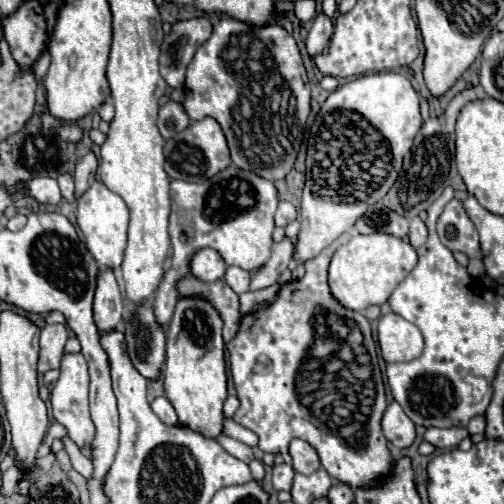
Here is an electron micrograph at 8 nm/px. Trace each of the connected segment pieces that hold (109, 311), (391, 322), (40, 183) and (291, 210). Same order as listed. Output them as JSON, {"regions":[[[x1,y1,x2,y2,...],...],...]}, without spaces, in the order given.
{"regions":[[[99,268,97,272,93,314,97,328,105,332,111,332,123,318,123,298,111,268]],[[395,312,379,318,377,338,385,362,409,362,423,352,423,336,419,328]],[[37,176,27,182,19,180,17,188,25,190,27,196,31,196,33,200,37,200,41,204,59,204,59,200,61,200,61,190,59,190,57,180,49,178,49,176]],[[279,202,279,208,275,212,275,224,277,226,287,226,297,218,297,210,291,202]]]}

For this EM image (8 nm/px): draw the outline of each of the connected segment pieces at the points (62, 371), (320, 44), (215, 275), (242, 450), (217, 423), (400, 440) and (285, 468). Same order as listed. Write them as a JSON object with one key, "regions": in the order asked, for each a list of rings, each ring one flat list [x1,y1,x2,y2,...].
{"regions":[[[65,354,59,368,59,380,51,390,51,406,53,406,55,420,69,430,69,438,77,446,89,446,91,436,95,436,95,424,91,424,87,394,89,394,89,374,87,374,87,362,83,354]],[[325,14,315,16,313,26,311,26,311,30,309,30,309,34,307,34,307,40,305,40,307,54,309,54,311,58,317,56,317,54,321,54,321,52,327,48,331,34,333,34,333,24,331,24,331,20,329,20]],[[203,248,199,250,193,260,191,260,191,272,203,280,203,282,217,282,225,276,227,264,223,264,223,258,219,256,219,252,211,250,211,248]],[[225,435,219,436,216,440,229,454,233,454,235,458,239,458,239,460,243,460,243,462,251,462,251,460,253,460,253,450,251,450,247,444,237,442,237,440,233,440,233,438,227,438]],[[181,296,177,300,171,326,167,328,167,360,163,370,167,398,179,416,179,424,207,438,217,438,225,420,223,402,227,400,227,374,221,328,223,320,215,306,195,296]],[[395,400,387,404,387,410,381,420,381,428,385,438,391,442,391,446,399,450,411,446,415,440,415,424,409,420,409,416,403,412,403,408]],[[289,464,273,466,273,486,275,486,275,490,289,490,293,474,295,474,295,470]]]}

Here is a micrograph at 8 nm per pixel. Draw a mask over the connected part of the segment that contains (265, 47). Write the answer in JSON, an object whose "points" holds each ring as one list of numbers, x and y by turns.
{"points":[[221,18,215,22,211,38,197,50,193,62,187,68,185,96,187,98,183,106,191,120,211,116,221,124,235,166,251,170,267,180,281,180,291,172,311,110,311,88,295,38,283,26,277,22,253,26,235,18]]}

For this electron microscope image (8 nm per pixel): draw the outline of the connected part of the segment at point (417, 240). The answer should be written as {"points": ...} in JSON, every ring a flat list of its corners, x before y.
{"points":[[413,218,411,220,411,230,409,230,409,240,413,248,419,248,427,242,427,226,421,218]]}

